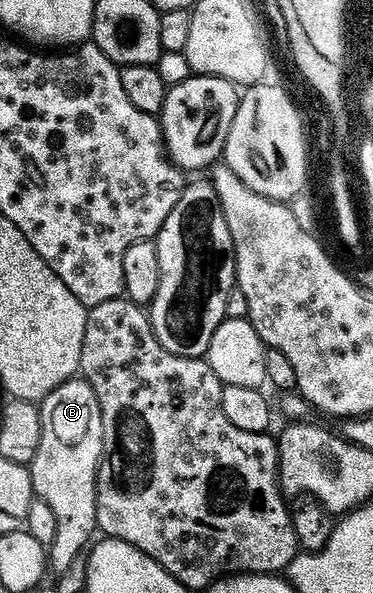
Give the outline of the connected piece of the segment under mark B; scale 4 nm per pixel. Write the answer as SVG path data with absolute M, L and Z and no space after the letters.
M73 378L62 382L44 399L39 401L40 437L38 450L30 465L32 473L32 491L35 499L46 502L54 514L58 534L54 534L54 542L47 545L46 564L53 573L59 574L74 562L89 547L92 535L97 535L96 526L96 471L100 468L100 455L104 453L102 438L102 410L98 406L98 398L94 390L83 378Z

